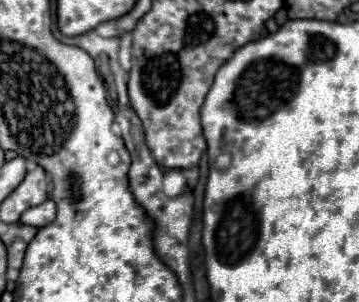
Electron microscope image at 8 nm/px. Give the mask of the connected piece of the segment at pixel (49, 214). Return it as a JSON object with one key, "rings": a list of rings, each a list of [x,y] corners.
{"rings":[[[47,199],[45,203],[27,209],[19,223],[33,225],[33,227],[45,227],[45,225],[49,225],[55,219],[55,211],[57,211],[57,205],[51,199]]]}

